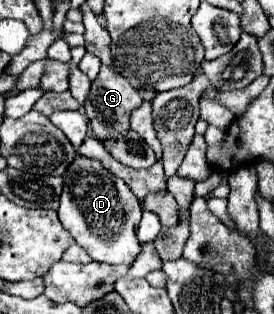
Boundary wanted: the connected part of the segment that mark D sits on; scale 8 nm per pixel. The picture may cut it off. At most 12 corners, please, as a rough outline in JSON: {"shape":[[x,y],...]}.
{"shape":[[95,159],[69,165],[57,213],[93,261],[133,265],[143,209]]}

